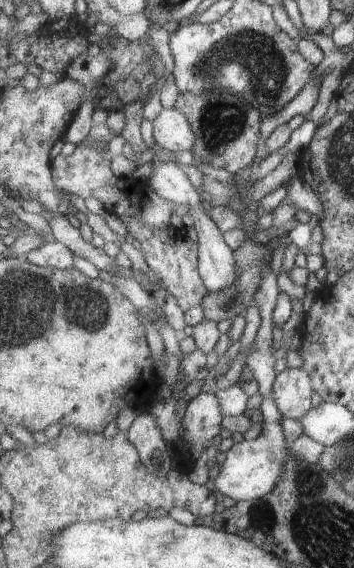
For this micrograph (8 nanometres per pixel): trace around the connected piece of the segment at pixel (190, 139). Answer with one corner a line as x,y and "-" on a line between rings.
162,107
159,114
152,121
154,127
154,140
166,150
192,151
196,145
196,133
190,121
175,107
166,109

